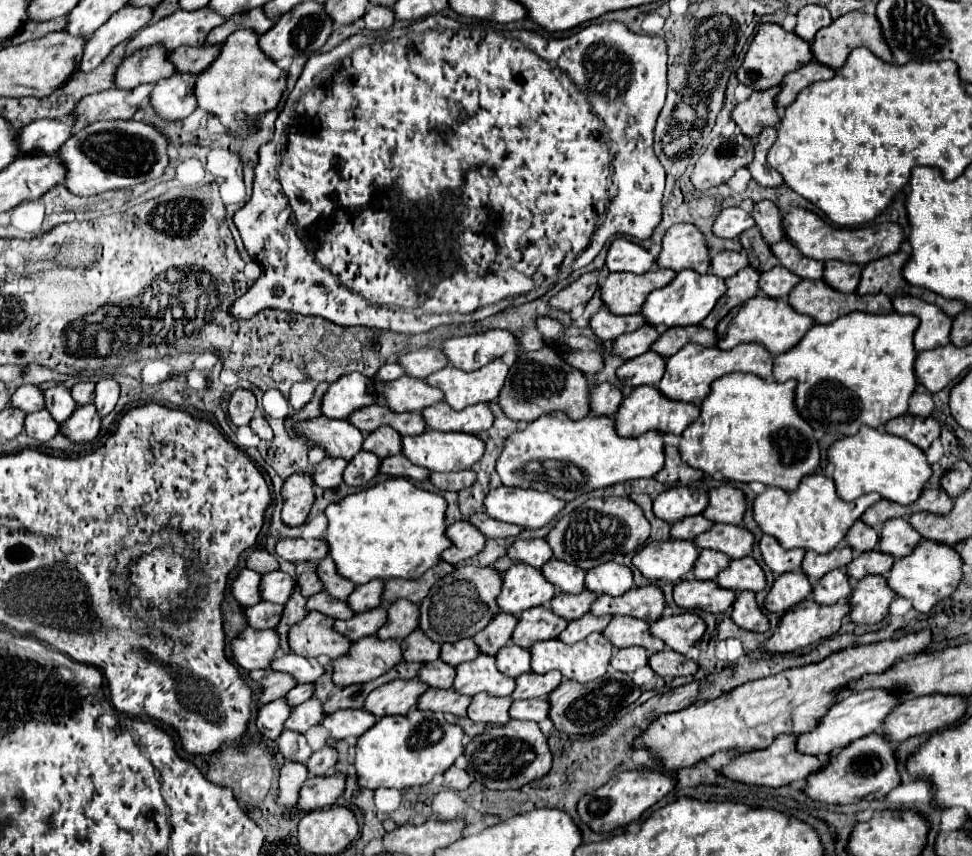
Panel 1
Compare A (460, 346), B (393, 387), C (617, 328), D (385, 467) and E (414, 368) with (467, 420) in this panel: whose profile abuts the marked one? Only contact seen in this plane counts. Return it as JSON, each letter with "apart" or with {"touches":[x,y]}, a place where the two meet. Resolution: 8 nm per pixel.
{"A":"apart","B":{"touches":[431,405]},"C":"apart","D":"apart","E":"apart"}

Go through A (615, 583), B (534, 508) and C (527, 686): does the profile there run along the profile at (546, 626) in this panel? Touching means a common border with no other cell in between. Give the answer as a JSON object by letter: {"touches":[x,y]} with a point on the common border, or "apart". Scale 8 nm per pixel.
{"A":"apart","B":"apart","C":"apart"}

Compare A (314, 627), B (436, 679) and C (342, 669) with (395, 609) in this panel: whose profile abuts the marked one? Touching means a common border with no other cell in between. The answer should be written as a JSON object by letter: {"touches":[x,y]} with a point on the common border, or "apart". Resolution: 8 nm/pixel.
{"A":"apart","B":"apart","C":{"touches":[387,639]}}

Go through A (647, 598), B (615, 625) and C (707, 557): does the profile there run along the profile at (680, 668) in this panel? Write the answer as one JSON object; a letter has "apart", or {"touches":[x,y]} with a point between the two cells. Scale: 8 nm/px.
{"A":"apart","B":{"touches":[657,651]},"C":"apart"}

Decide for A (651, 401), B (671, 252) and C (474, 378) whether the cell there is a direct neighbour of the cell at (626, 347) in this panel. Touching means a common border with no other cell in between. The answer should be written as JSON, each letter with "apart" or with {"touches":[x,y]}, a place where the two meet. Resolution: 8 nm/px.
{"A":"apart","B":"apart","C":"apart"}

